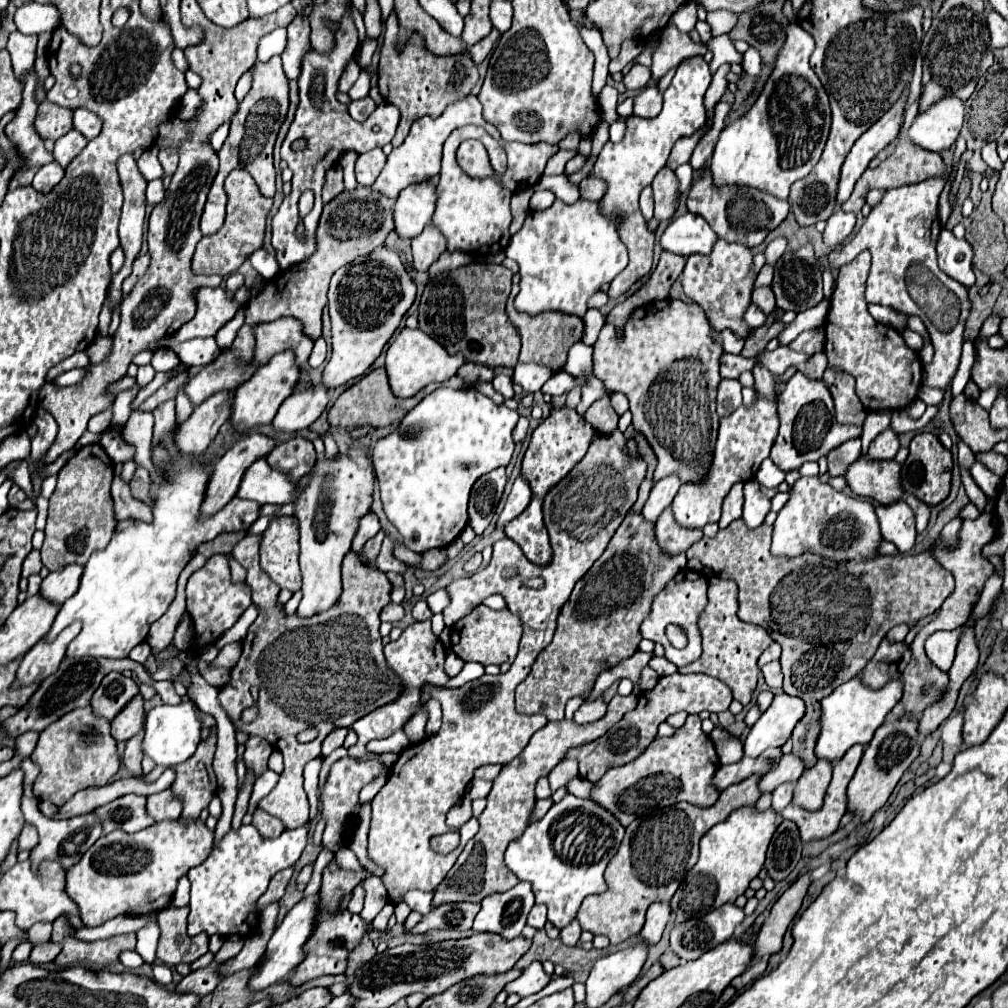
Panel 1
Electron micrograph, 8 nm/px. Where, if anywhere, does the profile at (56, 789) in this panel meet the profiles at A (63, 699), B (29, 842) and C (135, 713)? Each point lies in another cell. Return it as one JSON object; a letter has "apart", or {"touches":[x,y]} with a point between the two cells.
{"A":{"touches":[61,716]},"B":"apart","C":{"touches":[110,734]}}

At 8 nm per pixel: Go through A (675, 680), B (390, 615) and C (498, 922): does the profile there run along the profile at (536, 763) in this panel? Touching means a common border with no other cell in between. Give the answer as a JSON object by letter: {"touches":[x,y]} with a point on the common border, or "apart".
{"A":{"touches":[607,731]},"B":"apart","C":{"touches":[498,892]}}

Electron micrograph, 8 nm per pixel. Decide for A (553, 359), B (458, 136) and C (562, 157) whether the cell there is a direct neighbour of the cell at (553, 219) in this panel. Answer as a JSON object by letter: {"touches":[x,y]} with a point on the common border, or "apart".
{"A":{"touches":[542,311]},"B":{"touches":[508,242]},"C":"apart"}

